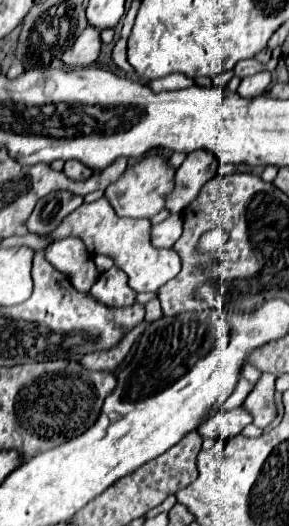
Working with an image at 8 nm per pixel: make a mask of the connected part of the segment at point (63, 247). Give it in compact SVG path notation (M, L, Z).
M75 236L55 240L53 244L49 244L45 248L45 258L59 272L67 274L75 288L79 288L79 292L87 292L99 276L97 268L93 266L91 254L85 250L85 244Z

